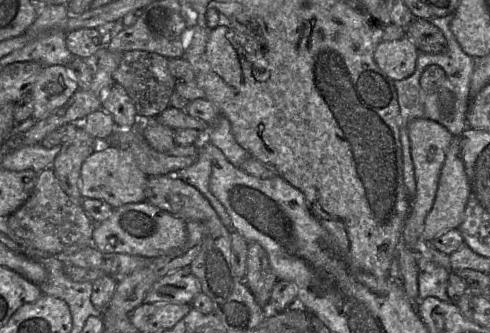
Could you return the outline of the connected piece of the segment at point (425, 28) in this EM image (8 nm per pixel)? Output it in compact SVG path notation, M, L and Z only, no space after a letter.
M413 18L406 28L406 36L419 52L440 54L447 49L447 40L441 30L429 20Z

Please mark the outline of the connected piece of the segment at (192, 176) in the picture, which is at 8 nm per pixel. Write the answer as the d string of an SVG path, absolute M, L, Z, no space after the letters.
M199 134L199 140L196 141L198 156L196 161L189 167L181 169L174 175L184 182L194 186L211 204L217 212L222 223L231 232L234 230L230 216L225 207L218 201L210 190L210 176L212 171L211 155L206 150L205 136Z

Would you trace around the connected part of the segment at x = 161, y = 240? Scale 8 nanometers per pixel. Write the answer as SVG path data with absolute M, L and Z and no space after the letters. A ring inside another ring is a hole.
M147 201L129 203L114 209L105 221L95 224L92 245L103 253L122 253L155 258L182 246L187 240L186 221Z

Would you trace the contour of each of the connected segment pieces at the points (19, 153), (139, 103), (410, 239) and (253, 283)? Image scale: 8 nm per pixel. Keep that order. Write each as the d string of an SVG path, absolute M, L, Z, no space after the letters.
M40 143L19 146L3 153L1 168L10 171L34 170L38 173L46 168L52 168L60 149L60 145L45 148Z
M142 50L124 52L113 79L131 98L140 119L156 117L170 107L172 95L174 99L175 82L168 69L168 59L156 53Z
M416 118L408 122L406 127L411 144L416 191L414 198L410 199L410 212L406 218L402 236L405 245L411 250L416 250L420 244L425 218L434 202L439 175L445 161L447 149L455 137L443 125L430 119Z
M249 242L245 283L262 307L268 308L277 280L265 250L259 243Z

